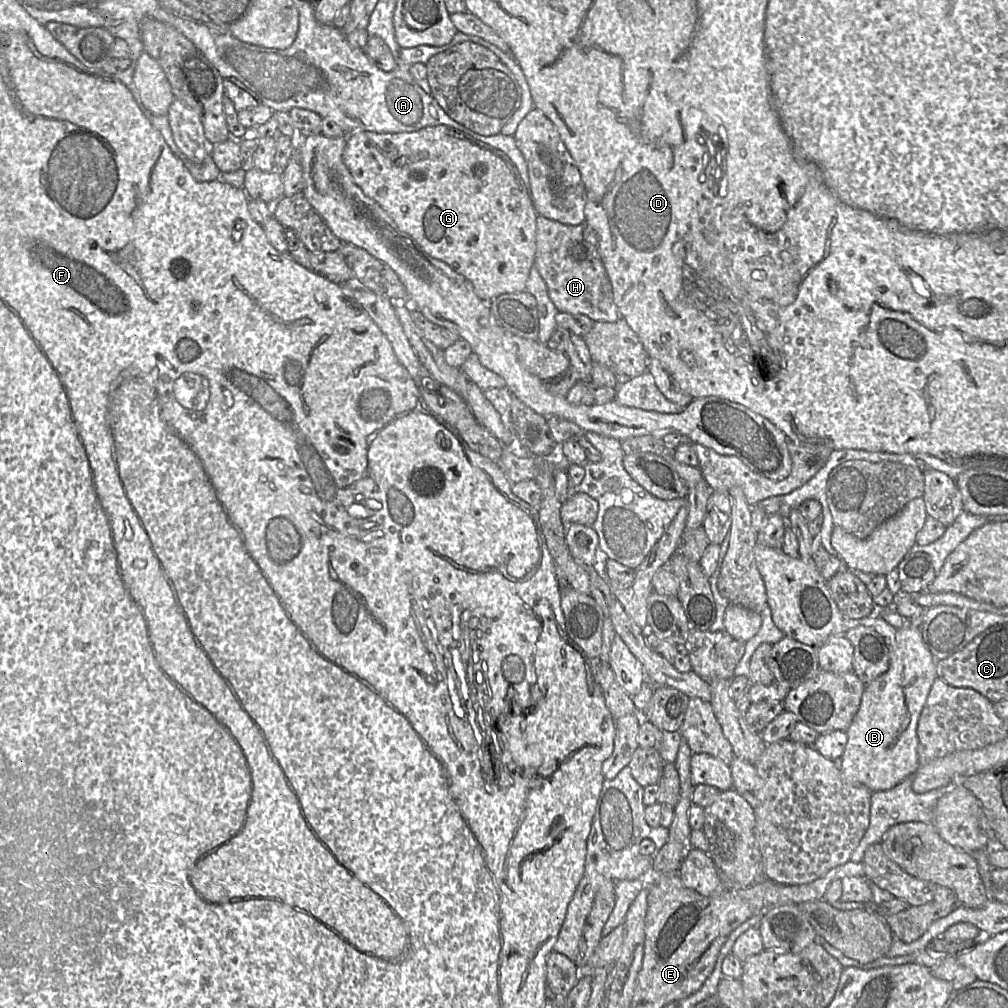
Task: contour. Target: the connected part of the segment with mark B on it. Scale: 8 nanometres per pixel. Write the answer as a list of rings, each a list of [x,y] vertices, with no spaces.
[[[904,619],[904,625],[898,629],[896,642],[890,648],[888,670],[865,685],[859,710],[846,731],[848,741],[841,757],[840,769],[846,783],[865,786],[872,792],[885,791],[916,773],[920,767],[917,725],[933,682],[938,677],[937,662],[925,645],[919,627]]]

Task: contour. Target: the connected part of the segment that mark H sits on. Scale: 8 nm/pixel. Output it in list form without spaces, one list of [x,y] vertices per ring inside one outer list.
[[[539,214],[537,215],[537,218],[536,218],[536,225],[537,225],[536,253],[535,253],[535,259],[534,259],[534,267],[537,268],[541,277],[545,281],[547,285],[548,295],[550,299],[552,300],[552,302],[554,303],[554,305],[556,306],[557,310],[559,312],[570,313],[570,314],[584,314],[588,316],[590,319],[592,319],[593,321],[614,322],[619,320],[621,318],[621,315],[618,311],[617,305],[614,302],[612,284],[606,273],[601,257],[599,255],[598,241],[593,230],[586,224],[585,221],[579,225],[567,225],[555,220],[551,220]]]

